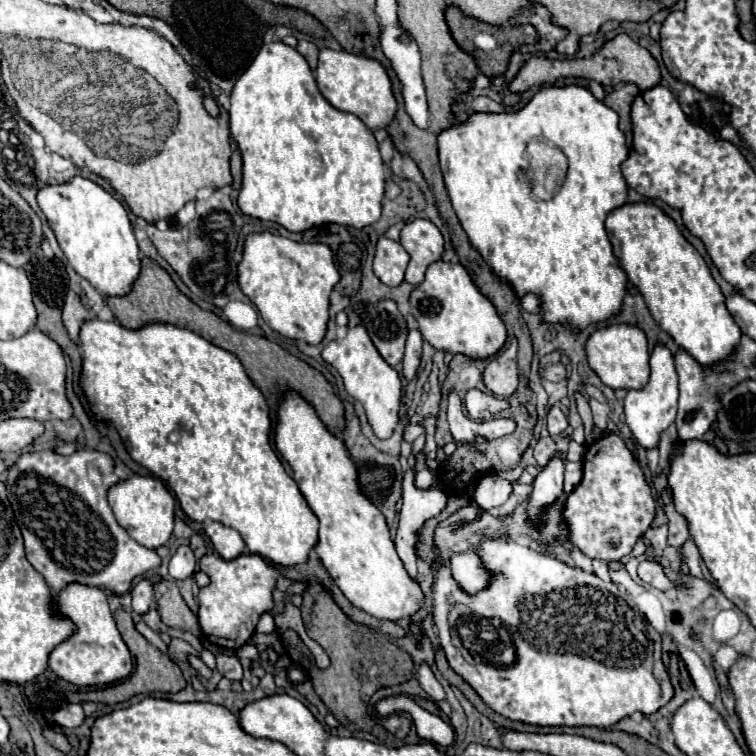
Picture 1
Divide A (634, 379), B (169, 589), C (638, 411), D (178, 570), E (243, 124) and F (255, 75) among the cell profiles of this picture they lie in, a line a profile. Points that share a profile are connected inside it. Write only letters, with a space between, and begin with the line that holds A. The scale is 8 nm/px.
A
B
C
D
E F

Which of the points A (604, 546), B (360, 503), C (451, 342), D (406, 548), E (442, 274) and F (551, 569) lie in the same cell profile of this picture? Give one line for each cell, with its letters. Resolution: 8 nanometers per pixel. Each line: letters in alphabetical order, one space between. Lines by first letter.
A
B
C E
D
F

